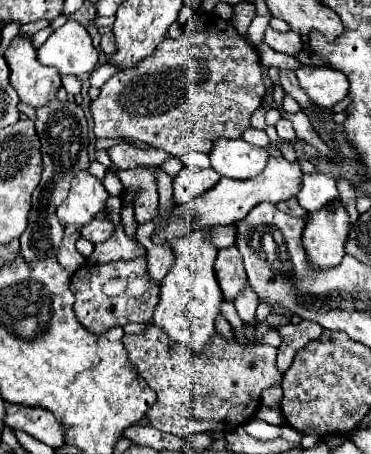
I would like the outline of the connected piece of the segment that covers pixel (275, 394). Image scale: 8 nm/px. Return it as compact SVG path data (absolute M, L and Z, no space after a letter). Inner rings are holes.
M271 387L271 389L265 389L265 391L263 391L263 395L261 395L261 405L281 407L281 399L283 399L281 387Z

